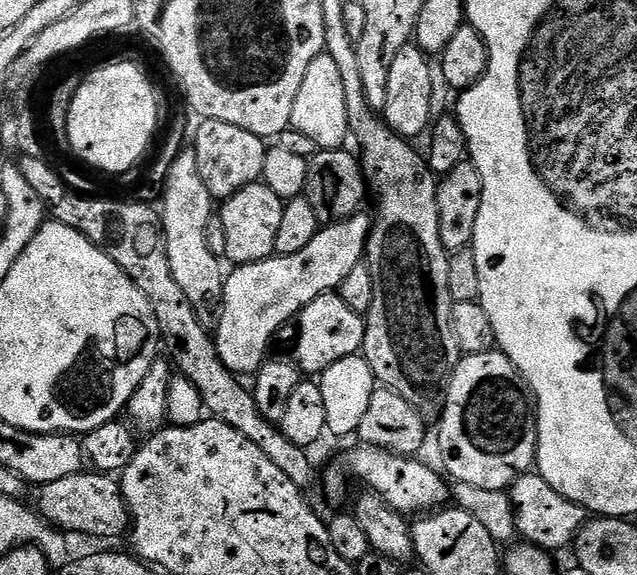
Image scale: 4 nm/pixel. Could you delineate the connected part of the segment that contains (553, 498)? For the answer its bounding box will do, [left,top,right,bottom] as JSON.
[509,470,586,553]

